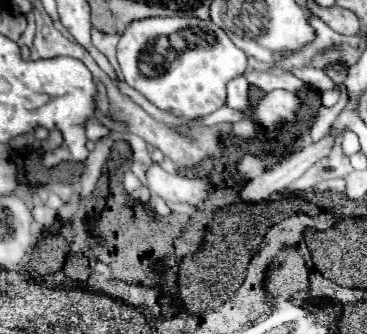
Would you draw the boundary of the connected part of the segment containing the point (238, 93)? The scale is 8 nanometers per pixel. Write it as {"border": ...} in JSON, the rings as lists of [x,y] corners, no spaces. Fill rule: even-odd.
{"border":[[[244,76],[234,78],[228,84],[228,100],[226,100],[226,106],[234,108],[234,110],[240,110],[240,112],[250,112],[248,88],[250,88],[250,84],[248,84],[248,80]]]}

